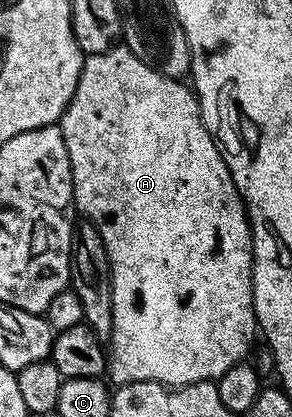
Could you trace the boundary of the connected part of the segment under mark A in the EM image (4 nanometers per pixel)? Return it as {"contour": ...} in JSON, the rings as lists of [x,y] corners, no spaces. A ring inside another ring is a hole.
{"contour":[[[116,45],[110,51],[105,53],[97,53],[96,55],[86,56],[83,60],[83,68],[81,69],[81,77],[77,81],[77,89],[73,93],[73,97],[69,101],[69,105],[63,110],[63,118],[61,126],[63,136],[65,137],[65,149],[69,153],[69,161],[71,162],[71,180],[75,186],[75,198],[73,207],[76,212],[83,214],[84,220],[90,221],[97,229],[97,233],[101,233],[101,241],[105,241],[105,249],[109,253],[109,265],[111,266],[111,284],[113,285],[113,329],[109,340],[109,375],[116,380],[116,384],[136,383],[137,381],[149,381],[150,383],[162,383],[164,387],[177,388],[188,387],[195,382],[217,381],[225,373],[225,369],[229,369],[235,363],[244,362],[248,358],[247,350],[251,347],[255,335],[257,339],[257,324],[255,321],[255,298],[253,297],[253,281],[251,280],[251,265],[253,256],[251,253],[251,225],[247,222],[247,211],[243,208],[243,198],[237,193],[237,185],[233,185],[233,177],[229,173],[229,169],[223,160],[223,152],[220,144],[217,142],[216,136],[207,132],[207,127],[203,124],[203,119],[199,116],[201,104],[192,88],[186,82],[178,79],[170,79],[161,73],[157,73],[157,69],[149,69],[149,65],[145,65],[145,61],[141,61],[132,51],[127,50],[126,46]]]}

